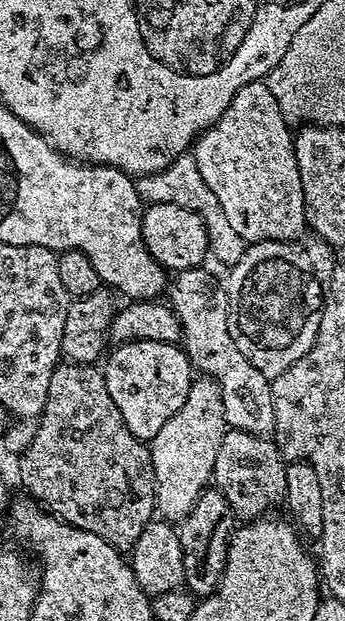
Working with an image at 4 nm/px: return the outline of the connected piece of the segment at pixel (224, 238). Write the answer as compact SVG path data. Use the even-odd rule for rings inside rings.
M184 154L176 158L163 172L155 172L152 176L138 177L137 187L139 198L144 205L176 204L202 216L208 226L213 226L213 243L209 248L210 255L216 256L224 266L241 262L248 241L243 240L241 234L237 234L237 230L233 230L233 226L229 226L229 221L225 218L225 210L221 210L221 202L217 202L217 198L213 198L213 190L209 190L209 186L205 186L205 178L201 178L201 170L197 170L194 155Z

